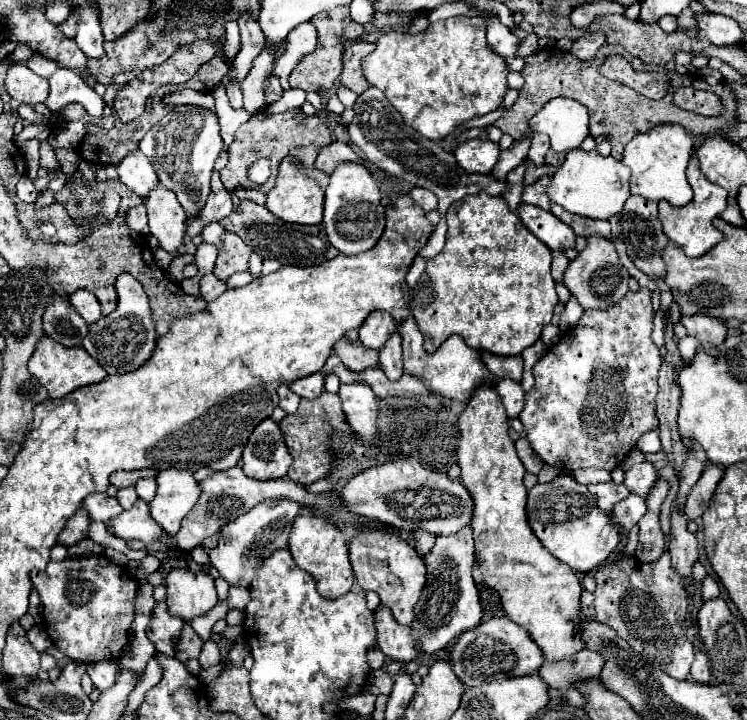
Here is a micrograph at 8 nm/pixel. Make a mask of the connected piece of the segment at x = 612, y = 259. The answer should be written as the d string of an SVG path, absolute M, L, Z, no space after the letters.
M588 236L586 240L588 240L586 250L582 250L576 256L576 260L572 260L566 268L564 286L578 298L578 302L584 310L608 310L610 306L618 304L624 298L624 294L628 292L630 274L620 264L612 242L608 242L606 238L600 238L600 236Z

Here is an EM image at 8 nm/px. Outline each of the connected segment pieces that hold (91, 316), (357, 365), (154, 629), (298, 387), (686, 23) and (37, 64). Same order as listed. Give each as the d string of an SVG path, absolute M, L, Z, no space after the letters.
M78 290L74 294L68 296L68 302L72 304L72 308L88 322L88 324L94 324L102 318L102 312L100 312L100 304L96 300L94 294L90 294L88 290Z
M342 338L340 342L336 342L334 352L340 356L344 366L352 372L362 372L366 368L378 366L378 350L364 350L360 342L350 342Z
M156 604L154 616L146 628L146 634L158 652L174 656L174 640L180 636L182 626L184 622L180 622L180 618L172 618L168 614L166 604Z
M316 372L306 378L300 378L290 384L290 390L294 390L300 398L316 398L324 390L324 376L320 372Z
M684 10L682 14L678 14L678 28L682 30L698 30L698 22L696 22L696 14L692 10Z
M34 54L34 56L26 62L26 66L28 66L32 72L36 72L38 76L44 76L44 78L48 78L48 76L58 68L56 62L52 62L52 60L48 60L48 58L40 56L40 54Z

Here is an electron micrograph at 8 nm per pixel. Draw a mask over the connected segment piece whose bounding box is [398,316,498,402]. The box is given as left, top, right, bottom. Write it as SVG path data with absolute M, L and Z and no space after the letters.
M412 316L398 324L398 332L402 338L402 350L404 350L404 374L418 378L434 394L444 396L444 398L452 398L452 400L460 400L460 402L468 402L476 384L498 382L498 378L488 376L484 366L480 366L480 358L476 358L476 354L480 354L480 352L470 348L460 336L456 336L456 334L450 336L446 342L442 342L438 346L436 352L430 354L424 350L424 336L418 330Z

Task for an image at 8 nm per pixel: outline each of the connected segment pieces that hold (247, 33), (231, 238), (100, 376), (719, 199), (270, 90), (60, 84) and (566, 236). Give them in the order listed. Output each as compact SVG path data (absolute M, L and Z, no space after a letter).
M240 18L240 36L242 36L242 48L234 60L236 72L232 68L230 76L226 76L226 80L222 80L222 86L232 76L242 80L244 74L248 74L248 66L252 64L252 58L256 58L264 50L264 34L262 34L262 30L254 18Z
M226 232L224 234L224 250L218 252L214 274L220 280L228 280L234 272L248 270L248 258L252 254L252 248L244 244L244 240L238 234Z
M44 336L40 340L40 346L34 350L34 354L28 362L28 370L48 390L48 396L52 400L62 398L66 394L74 392L76 388L102 382L108 376L108 374L104 374L104 368L84 348L80 348L80 346L64 348L58 342L52 342L52 338L48 338L48 336Z
M696 158L690 160L688 170L686 170L686 176L688 176L688 182L690 182L690 186L694 190L692 202L686 204L686 206L682 206L682 208L676 208L676 206L672 206L668 202L660 202L658 204L658 218L660 218L662 230L664 230L664 234L668 236L670 242L678 244L686 252L686 256L700 258L702 254L706 254L708 250L712 250L724 238L724 234L712 224L712 220L726 206L726 190L720 188L720 186L716 186L716 184L712 184L712 182L708 182L704 178L704 174L698 168Z
M270 74L268 78L266 78L266 82L264 82L264 94L266 94L266 102L268 104L272 104L272 102L276 102L276 100L280 100L282 98L282 88L280 88L280 80L278 80L278 76L274 76L274 74Z
M56 70L50 78L50 94L46 98L46 106L56 112L56 110L62 110L64 106L72 104L72 102L78 102L86 108L86 112L90 116L102 116L104 112L104 100L90 88L82 82L82 78L78 74L72 74L70 70Z
M520 204L518 206L518 216L522 224L538 238L542 240L548 248L552 250L568 250L576 246L576 236L572 228L568 228L564 222L556 220L554 214L540 210L536 206Z

